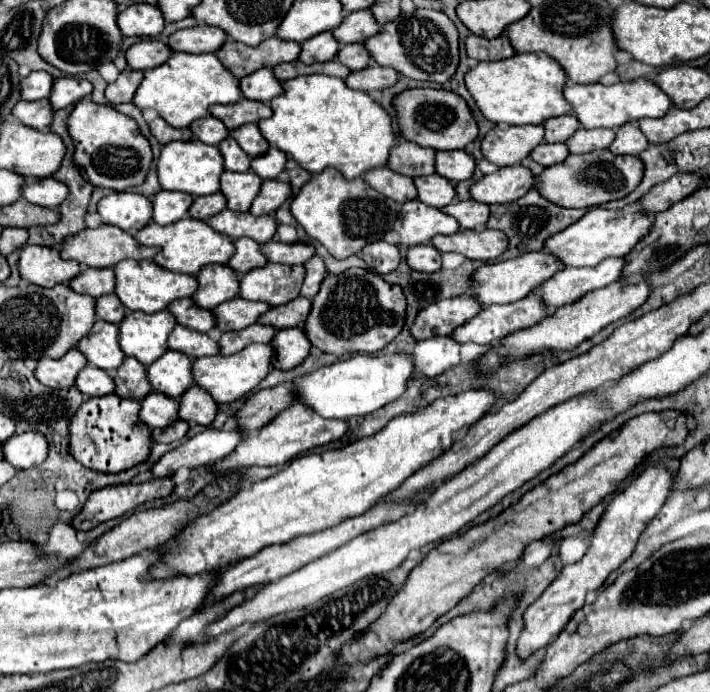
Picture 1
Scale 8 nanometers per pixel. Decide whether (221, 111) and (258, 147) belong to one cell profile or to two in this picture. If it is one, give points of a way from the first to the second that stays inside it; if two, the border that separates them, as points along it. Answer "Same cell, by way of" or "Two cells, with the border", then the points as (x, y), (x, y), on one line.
Two cells, with the border (229, 131), (235, 131), (237, 128), (243, 127), (243, 124), (257, 123)

